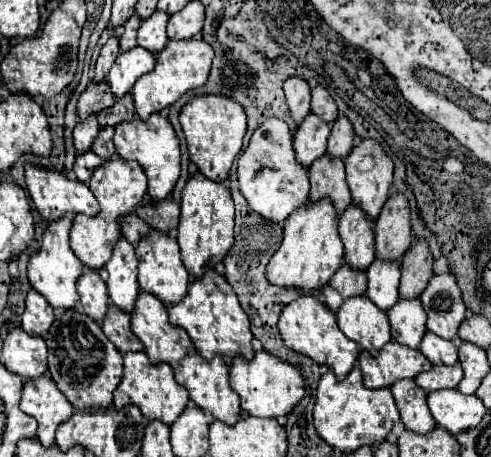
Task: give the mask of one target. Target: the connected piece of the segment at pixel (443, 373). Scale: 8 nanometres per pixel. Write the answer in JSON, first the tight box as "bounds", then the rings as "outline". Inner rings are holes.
{"bounds":[415,364,463,392],"outline":[[[455,364],[455,366],[433,366],[427,372],[419,372],[415,376],[415,382],[425,392],[431,392],[439,388],[457,388],[461,378],[463,378],[463,368]]]}

